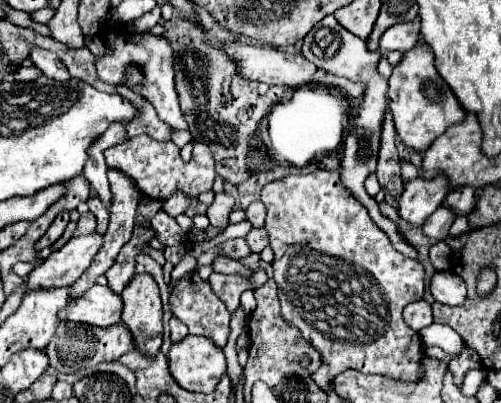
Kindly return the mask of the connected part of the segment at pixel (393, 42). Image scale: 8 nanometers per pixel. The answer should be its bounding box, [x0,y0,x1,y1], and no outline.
[380,21,420,53]

